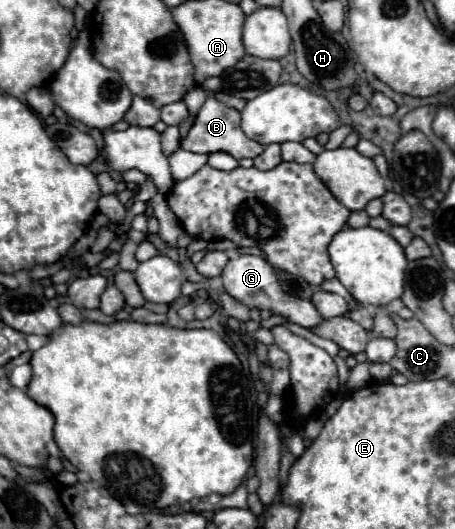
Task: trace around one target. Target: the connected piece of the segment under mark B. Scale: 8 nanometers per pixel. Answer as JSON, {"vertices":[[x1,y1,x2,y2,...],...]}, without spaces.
{"vertices":[[208,95,208,99,204,101,202,109,196,115,196,121,194,121,192,129,188,131,186,137,180,139,180,147,186,149,186,151,192,151,192,153,224,151,224,153,230,153,236,159,242,159,242,157,254,159,254,157,258,157,264,151,264,147,260,143,248,139,244,135,244,131,240,129,240,111,228,107,226,103,222,103,214,95]]}

